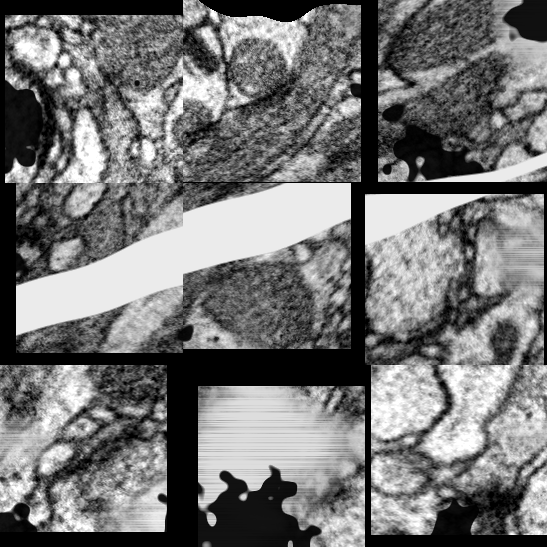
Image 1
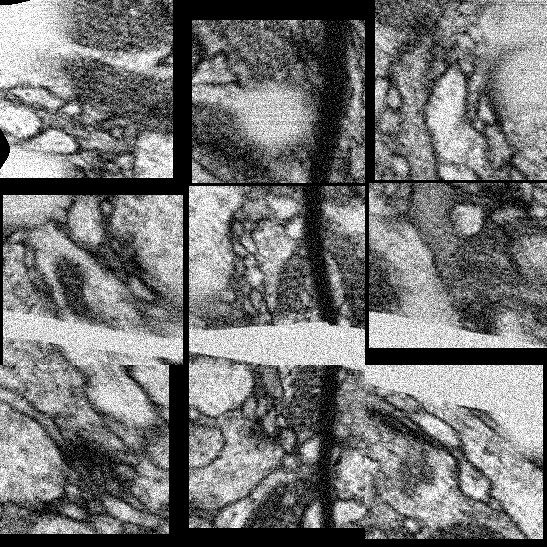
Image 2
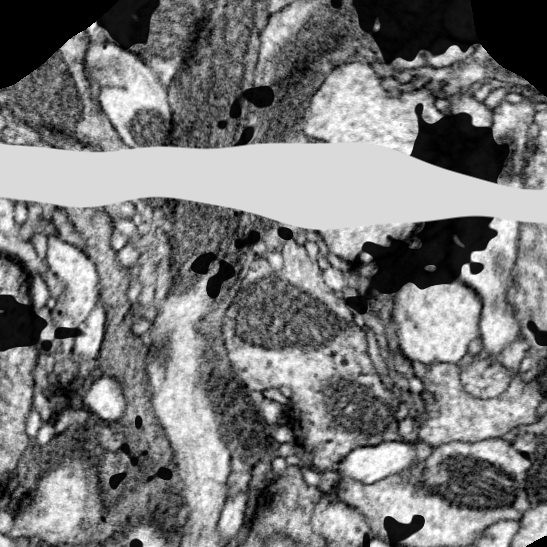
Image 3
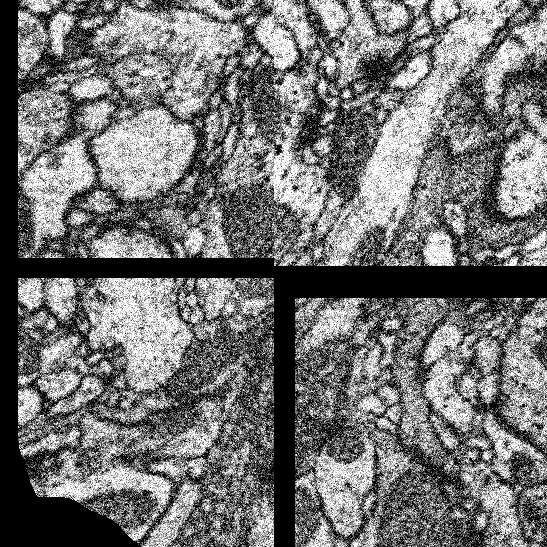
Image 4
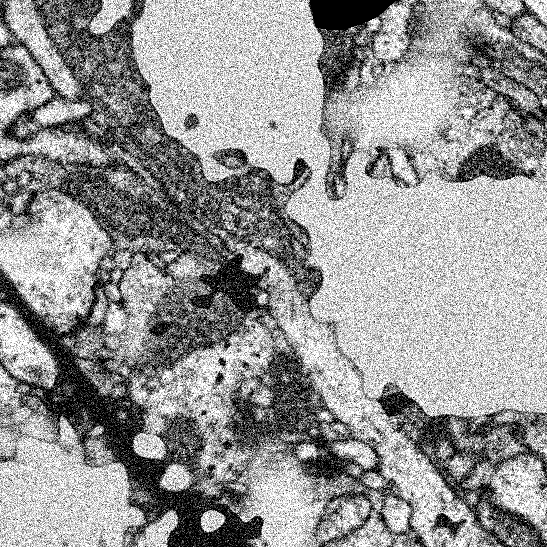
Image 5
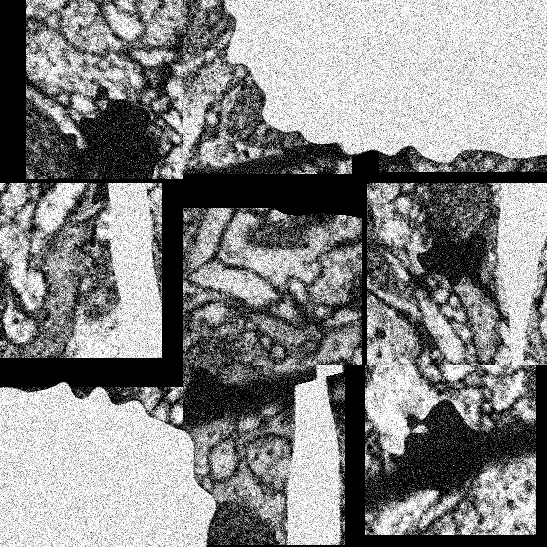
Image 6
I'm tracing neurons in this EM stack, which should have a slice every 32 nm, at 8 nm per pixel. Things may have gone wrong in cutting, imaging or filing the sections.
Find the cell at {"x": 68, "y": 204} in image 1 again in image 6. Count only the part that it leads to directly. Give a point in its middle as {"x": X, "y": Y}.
{"x": 52, "y": 213}

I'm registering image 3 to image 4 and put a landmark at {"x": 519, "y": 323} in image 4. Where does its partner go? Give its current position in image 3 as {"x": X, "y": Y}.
{"x": 32, "y": 384}

